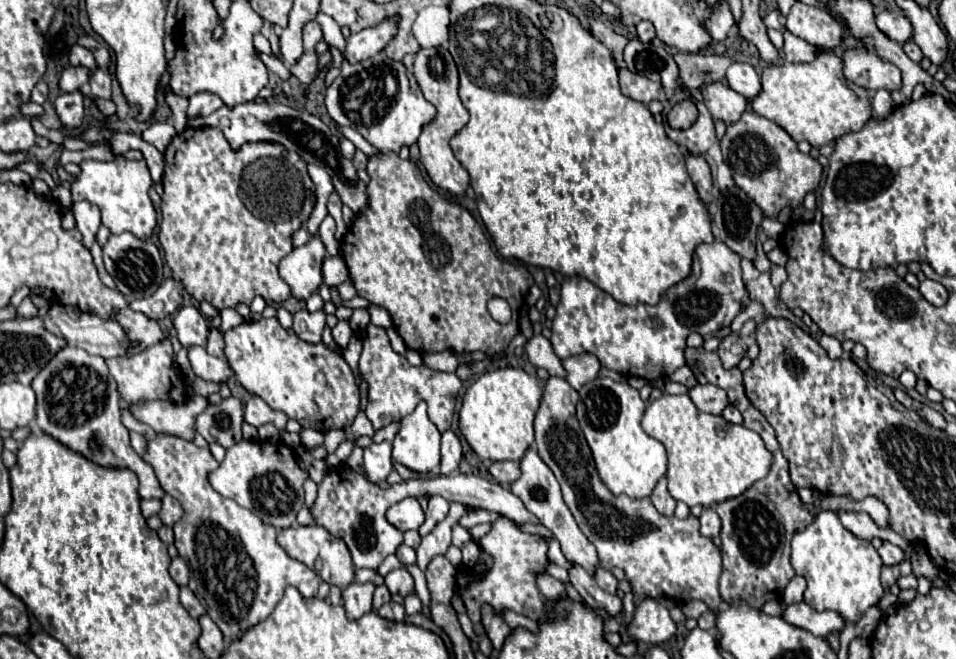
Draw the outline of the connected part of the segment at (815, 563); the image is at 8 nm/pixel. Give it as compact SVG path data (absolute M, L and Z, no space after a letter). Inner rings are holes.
M820 511L804 531L794 533L790 561L794 569L802 571L800 575L808 583L804 601L816 607L816 611L840 611L844 619L858 621L866 609L876 605L884 595L880 585L882 559L878 551L870 541L850 533L834 511Z

